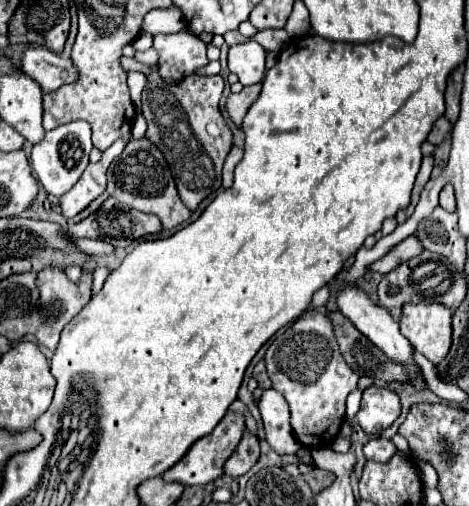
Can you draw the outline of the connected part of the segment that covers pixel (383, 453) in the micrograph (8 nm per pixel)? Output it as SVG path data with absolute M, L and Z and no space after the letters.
M371 438L365 446L363 446L363 454L367 460L375 460L375 462L385 462L389 460L389 456L393 456L393 450L397 450L393 446L391 440L383 440L383 438Z

